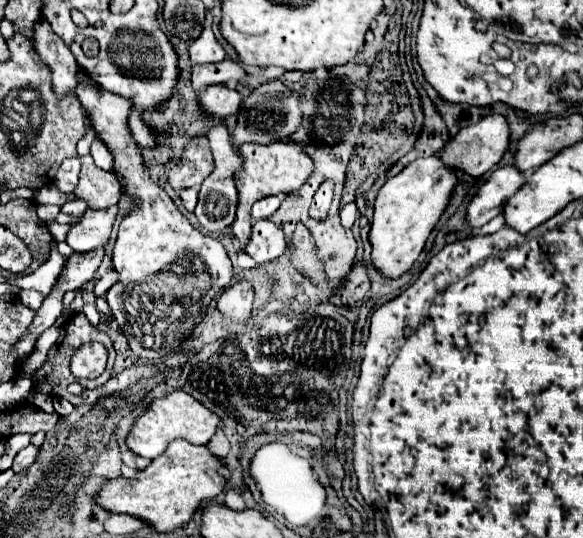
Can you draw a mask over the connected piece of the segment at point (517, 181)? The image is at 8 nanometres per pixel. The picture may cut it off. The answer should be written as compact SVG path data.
M514 166L498 168L474 194L466 208L466 220L470 228L480 228L498 216L504 202L524 184L524 176Z

